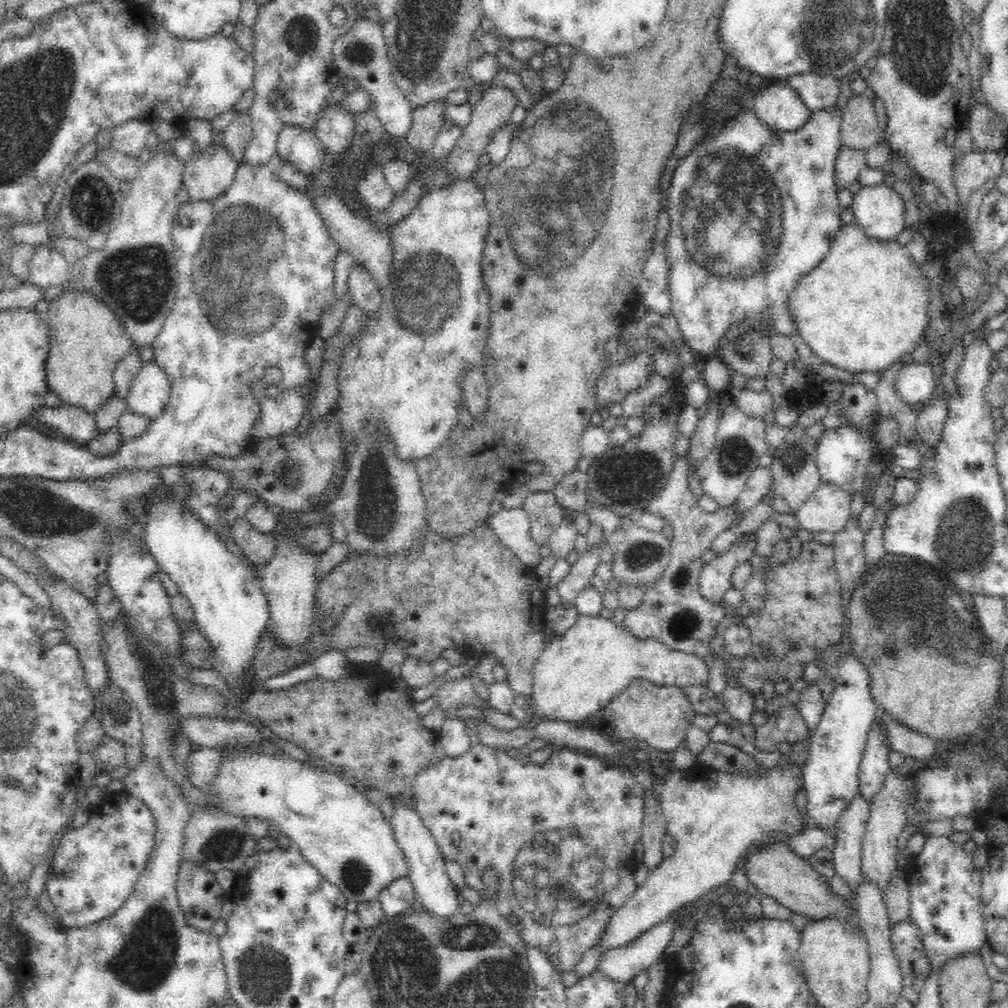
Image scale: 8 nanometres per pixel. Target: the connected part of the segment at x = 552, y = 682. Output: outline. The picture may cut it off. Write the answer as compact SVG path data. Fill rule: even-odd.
M580 616L576 624L570 626L566 632L552 634L552 640L544 644L540 656L534 662L532 692L528 696L528 702L534 712L534 722L566 720L580 724L586 718L594 716L598 710L602 710L606 704L610 704L614 696L618 696L618 692L622 692L634 680L652 680L660 686L706 686L710 680L710 670L696 654L672 650L664 642L658 642L654 638L632 636L626 624L616 626L608 618Z

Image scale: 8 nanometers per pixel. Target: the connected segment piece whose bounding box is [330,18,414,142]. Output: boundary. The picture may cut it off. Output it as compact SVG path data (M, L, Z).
M366 18L362 22L354 22L352 28L344 36L338 36L334 40L330 56L336 62L336 68L342 74L346 74L346 80L348 78L358 78L360 88L370 92L370 98L372 98L372 104L376 108L376 116L380 120L380 126L394 140L400 140L400 142L406 140L406 134L414 128L414 118L412 118L414 108L404 100L404 96L398 92L398 88L392 80L392 66L390 66L390 60L388 60L384 30L380 30L378 24L372 22L370 18Z

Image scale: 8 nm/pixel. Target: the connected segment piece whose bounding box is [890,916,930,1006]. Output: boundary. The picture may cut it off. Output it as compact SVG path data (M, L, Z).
M910 916L898 924L892 926L890 932L892 948L900 964L900 976L902 976L902 996L912 1002L912 1006L920 1000L922 984L930 976L930 964L926 956L924 942L920 938L918 926L910 920Z

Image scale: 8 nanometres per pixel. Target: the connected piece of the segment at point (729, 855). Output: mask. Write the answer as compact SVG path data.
M798 762L794 768L778 770L766 770L760 766L758 774L714 770L690 780L686 794L680 800L678 796L674 798L674 788L660 788L658 800L662 802L668 834L678 840L676 854L664 858L656 868L652 868L648 880L612 914L606 930L596 940L596 944L602 944L600 952L604 954L606 950L632 942L642 932L664 922L678 908L686 908L702 894L726 884L734 874L738 858L762 834L776 834L778 830L778 838L784 842L788 840L786 836L780 836L784 830L800 834L806 824L794 806L794 792L802 782L798 780L802 770L802 764Z

